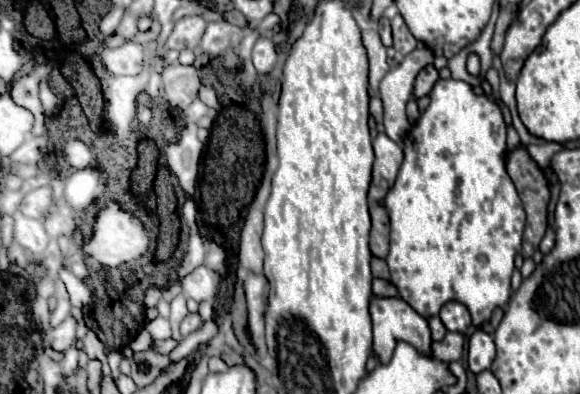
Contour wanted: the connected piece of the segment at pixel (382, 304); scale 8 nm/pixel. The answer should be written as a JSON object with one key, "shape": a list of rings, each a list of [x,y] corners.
{"shape":[[[372,296],[370,314],[372,314],[372,324],[374,324],[372,352],[380,360],[380,364],[388,364],[398,340],[412,344],[424,356],[432,356],[432,336],[430,336],[430,328],[428,328],[428,320],[424,316],[420,316],[406,300],[402,300],[400,296],[392,296],[392,298]]]}

